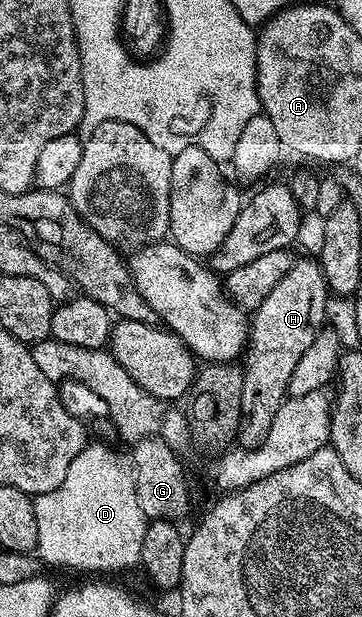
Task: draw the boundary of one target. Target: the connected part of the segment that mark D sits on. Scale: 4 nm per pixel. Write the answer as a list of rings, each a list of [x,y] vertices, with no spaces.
[[[88,442],[83,451],[73,457],[65,481],[49,493],[34,496],[34,500],[37,513],[35,551],[46,566],[48,563],[51,567],[76,567],[79,571],[121,571],[139,563],[141,541],[145,541],[149,520],[141,513],[141,504],[137,501],[135,472],[130,462],[124,456],[122,459],[113,448]]]

